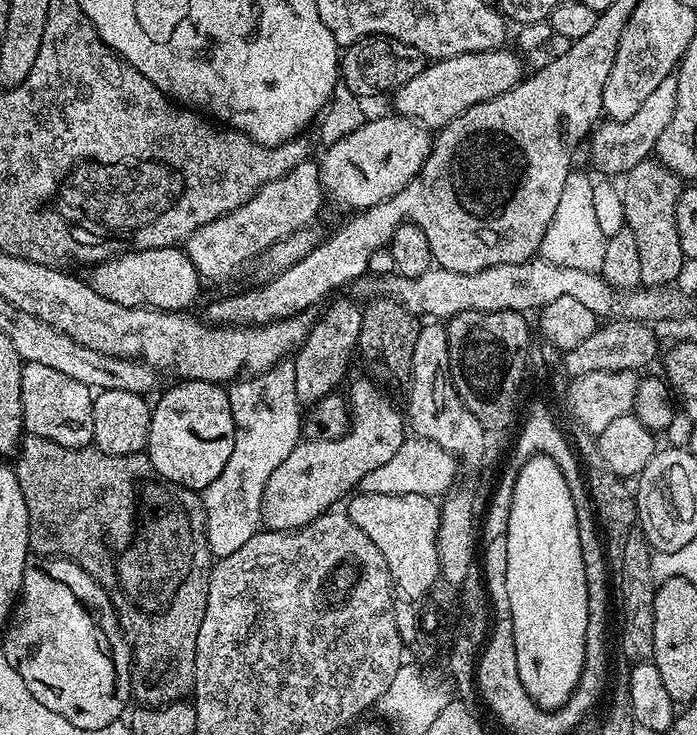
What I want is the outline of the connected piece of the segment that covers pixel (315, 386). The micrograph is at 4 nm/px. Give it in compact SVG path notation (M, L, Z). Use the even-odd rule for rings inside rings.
M336 300L324 313L313 319L308 337L294 352L294 390L301 405L317 404L322 398L333 395L348 372L352 352L357 351L360 343L360 327L364 317L361 305L352 300Z

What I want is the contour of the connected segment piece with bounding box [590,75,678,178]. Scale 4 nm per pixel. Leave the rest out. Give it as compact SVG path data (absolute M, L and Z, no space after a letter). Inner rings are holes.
M670 75L662 78L662 82L658 82L657 88L646 97L646 102L642 102L638 114L634 114L632 118L605 119L597 123L590 141L592 140L592 160L604 171L601 173L605 177L616 178L638 166L638 162L649 159L653 155L662 130L666 130L666 126L670 126L670 118L674 118L677 102L678 82L675 75Z

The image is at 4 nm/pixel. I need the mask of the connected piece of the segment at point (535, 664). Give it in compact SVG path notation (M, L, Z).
M532 456L521 463L510 502L509 526L503 537L506 542L506 598L510 598L518 678L522 678L526 694L534 698L538 707L560 708L578 692L586 645L587 592L574 498L570 498L570 486L566 486L558 463L550 457Z

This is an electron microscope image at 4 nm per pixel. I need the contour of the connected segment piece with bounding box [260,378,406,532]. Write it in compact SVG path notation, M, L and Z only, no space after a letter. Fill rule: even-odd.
M367 379L360 384L360 417L351 421L347 434L337 440L304 440L297 444L294 450L290 450L286 462L282 462L282 466L278 466L274 474L270 474L270 482L266 482L260 507L260 518L265 529L274 532L294 532L297 528L314 522L314 518L339 505L336 503L340 499L343 501L349 493L357 489L362 478L370 474L370 470L375 470L376 467L384 465L389 458L394 458L398 446L402 446L406 438L405 413L401 409L399 412L392 405L391 398L379 388L380 384L375 379Z

